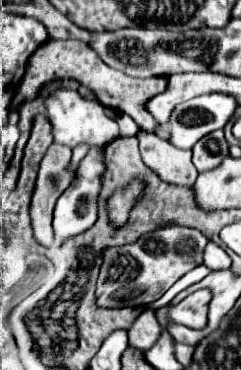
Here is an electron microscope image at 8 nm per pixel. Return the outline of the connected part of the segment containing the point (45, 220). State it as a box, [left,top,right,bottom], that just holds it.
[30,143,76,243]

